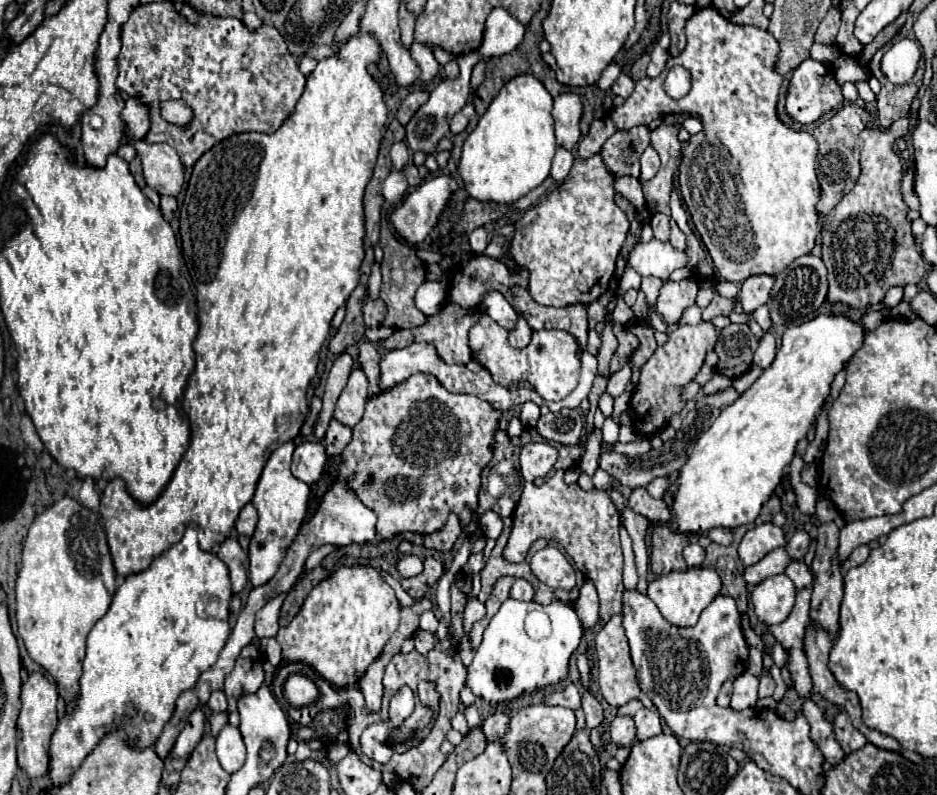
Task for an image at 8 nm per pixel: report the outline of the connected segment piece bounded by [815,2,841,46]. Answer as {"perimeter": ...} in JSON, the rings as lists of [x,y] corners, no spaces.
{"perimeter":[[[835,2],[835,4],[833,4],[833,10],[829,10],[827,16],[823,18],[823,22],[819,24],[819,28],[817,28],[817,32],[815,32],[815,42],[817,42],[817,44],[833,46],[833,44],[835,44],[837,30],[839,30],[839,24],[841,24],[841,14],[839,14],[837,2]]]}

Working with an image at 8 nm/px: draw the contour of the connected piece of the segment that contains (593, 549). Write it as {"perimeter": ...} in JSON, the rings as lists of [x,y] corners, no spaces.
{"perimeter":[[[557,470],[541,486],[525,484],[521,500],[513,512],[513,528],[507,540],[503,556],[511,563],[525,560],[531,544],[537,538],[561,544],[573,558],[577,568],[583,572],[585,580],[593,582],[599,596],[599,620],[605,624],[611,616],[621,612],[623,596],[623,552],[619,544],[619,514],[609,498],[607,490],[593,488],[585,492],[577,482],[565,484],[565,470]]]}

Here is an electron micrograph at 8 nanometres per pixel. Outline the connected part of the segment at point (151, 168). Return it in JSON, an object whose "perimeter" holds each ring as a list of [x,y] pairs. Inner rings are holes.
{"perimeter":[[[135,140],[133,144],[141,156],[143,176],[149,188],[157,194],[177,196],[183,186],[183,164],[169,144],[149,144]]]}

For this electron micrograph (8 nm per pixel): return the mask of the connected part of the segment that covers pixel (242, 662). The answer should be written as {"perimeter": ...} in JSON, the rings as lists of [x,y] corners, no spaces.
{"perimeter":[[[257,642],[247,644],[239,658],[235,660],[233,672],[225,678],[225,696],[229,702],[229,710],[237,710],[237,700],[245,692],[257,692],[263,684],[263,654],[257,646]]]}

